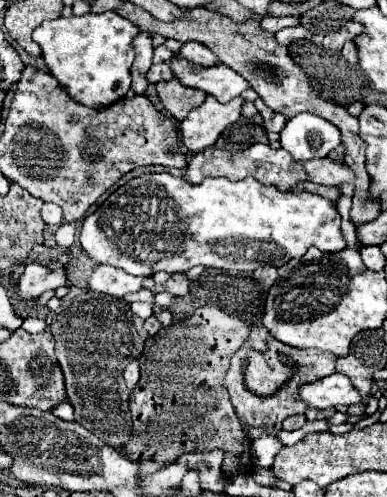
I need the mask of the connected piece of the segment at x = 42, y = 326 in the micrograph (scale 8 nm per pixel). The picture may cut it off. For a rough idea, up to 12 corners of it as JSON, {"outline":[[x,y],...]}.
{"outline":[[26,318],[22,328],[30,334],[46,330],[40,318]]}

